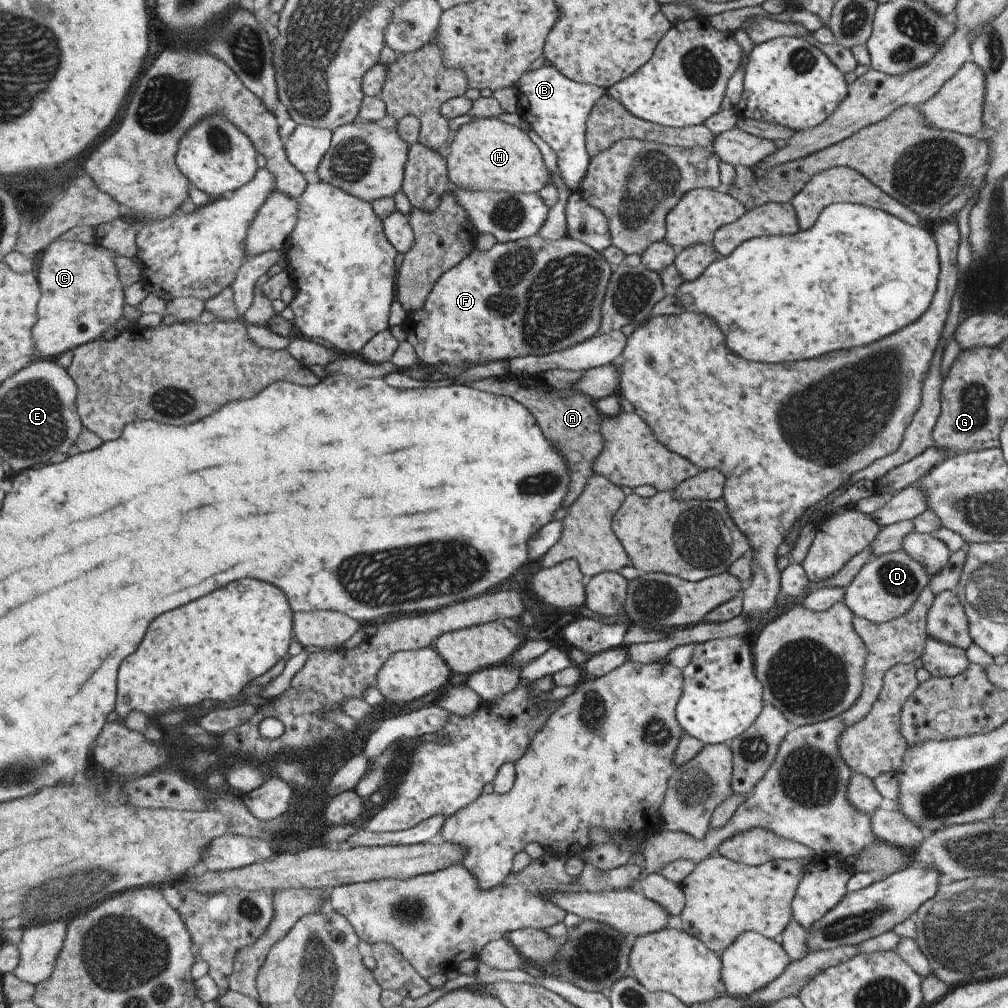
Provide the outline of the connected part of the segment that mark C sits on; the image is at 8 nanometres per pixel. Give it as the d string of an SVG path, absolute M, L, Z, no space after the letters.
M59 239L44 250L38 268L43 296L38 307L40 319L33 327L38 358L57 359L64 352L101 339L109 328L117 326L125 310L125 296L115 254L95 243Z

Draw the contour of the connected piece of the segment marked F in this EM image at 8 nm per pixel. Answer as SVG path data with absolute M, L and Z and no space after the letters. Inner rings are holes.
M568 234L556 241L550 241L535 235L528 239L519 239L518 241L497 242L486 251L479 251L477 249L477 252L472 252L457 264L456 267L453 267L441 276L428 296L425 306L419 312L407 315L402 326L407 333L406 338L415 347L421 363L435 368L443 364L443 362L451 366L451 368L455 368L455 366L477 366L477 364L487 364L487 362L495 362L495 360L501 359L511 362L513 359L529 355L542 357L543 355L549 355L577 346L599 334L603 318L602 310L604 307L605 291L607 290L611 274L609 264L605 262L605 256L603 256L601 251L580 240L575 240Z

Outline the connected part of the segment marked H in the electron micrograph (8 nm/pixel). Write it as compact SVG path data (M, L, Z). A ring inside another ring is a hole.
M477 117L455 134L446 152L452 184L466 189L510 193L540 193L553 182L539 146L525 130L501 117Z

